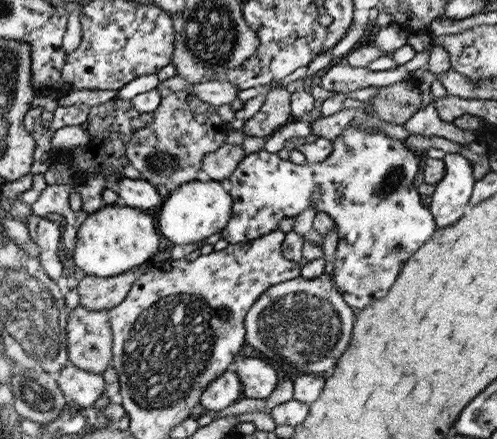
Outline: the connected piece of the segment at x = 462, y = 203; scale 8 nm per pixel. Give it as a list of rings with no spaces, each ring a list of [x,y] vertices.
[[[446,154],[444,178],[436,185],[429,210],[437,228],[454,224],[468,212],[476,180],[469,159],[457,154]]]

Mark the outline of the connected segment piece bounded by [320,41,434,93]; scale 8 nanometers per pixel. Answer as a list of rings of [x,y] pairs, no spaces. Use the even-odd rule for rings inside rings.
[[[431,41],[429,48],[417,52],[407,65],[384,70],[383,72],[372,72],[366,67],[355,68],[344,63],[344,61],[329,66],[326,68],[326,74],[322,76],[320,87],[327,91],[348,93],[371,85],[374,87],[388,87],[401,81],[407,81],[411,72],[427,66],[433,45],[433,41]]]

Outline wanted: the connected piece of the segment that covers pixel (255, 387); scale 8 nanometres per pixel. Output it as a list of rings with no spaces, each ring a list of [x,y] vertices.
[[[240,354],[234,358],[231,369],[240,377],[242,396],[246,398],[267,399],[279,384],[276,370],[262,358]]]

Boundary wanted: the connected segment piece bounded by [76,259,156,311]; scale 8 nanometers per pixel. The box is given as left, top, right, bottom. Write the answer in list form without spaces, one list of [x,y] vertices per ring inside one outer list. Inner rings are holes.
[[[146,260],[144,264],[140,264],[134,270],[122,272],[118,276],[110,276],[110,278],[102,278],[102,276],[86,275],[82,278],[77,287],[77,293],[80,296],[79,304],[88,310],[110,310],[116,304],[120,304],[126,298],[128,291],[132,289],[132,285],[136,280],[134,271],[144,272],[144,269],[150,270],[156,263]]]

